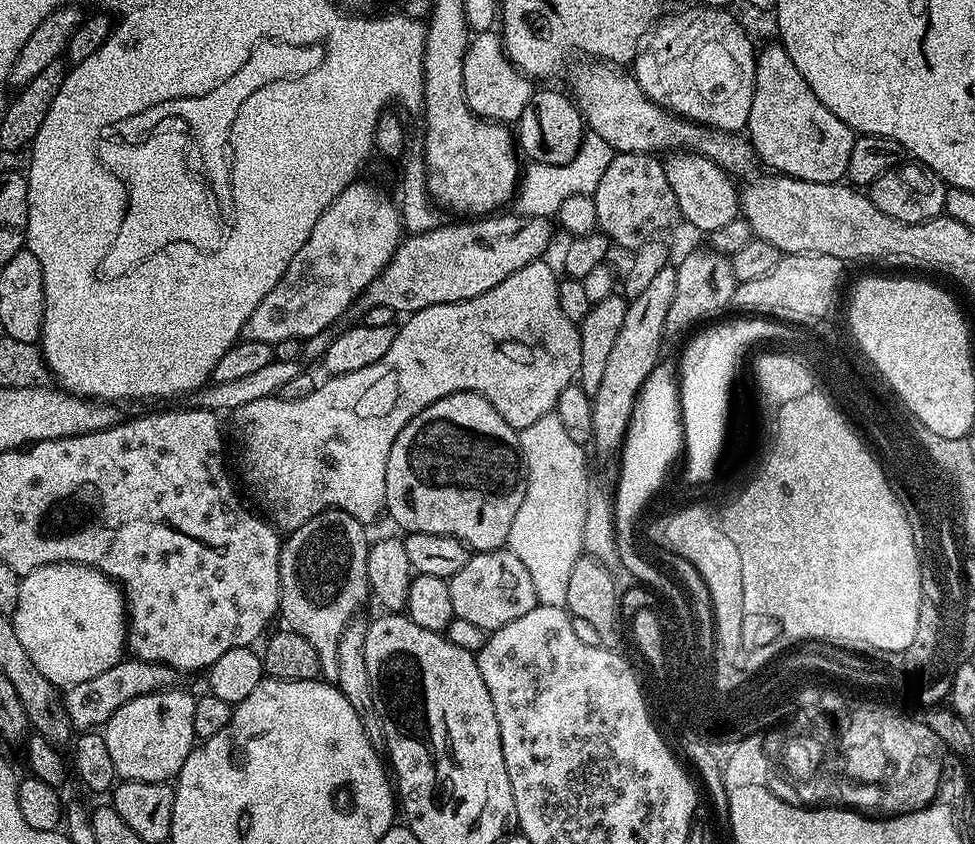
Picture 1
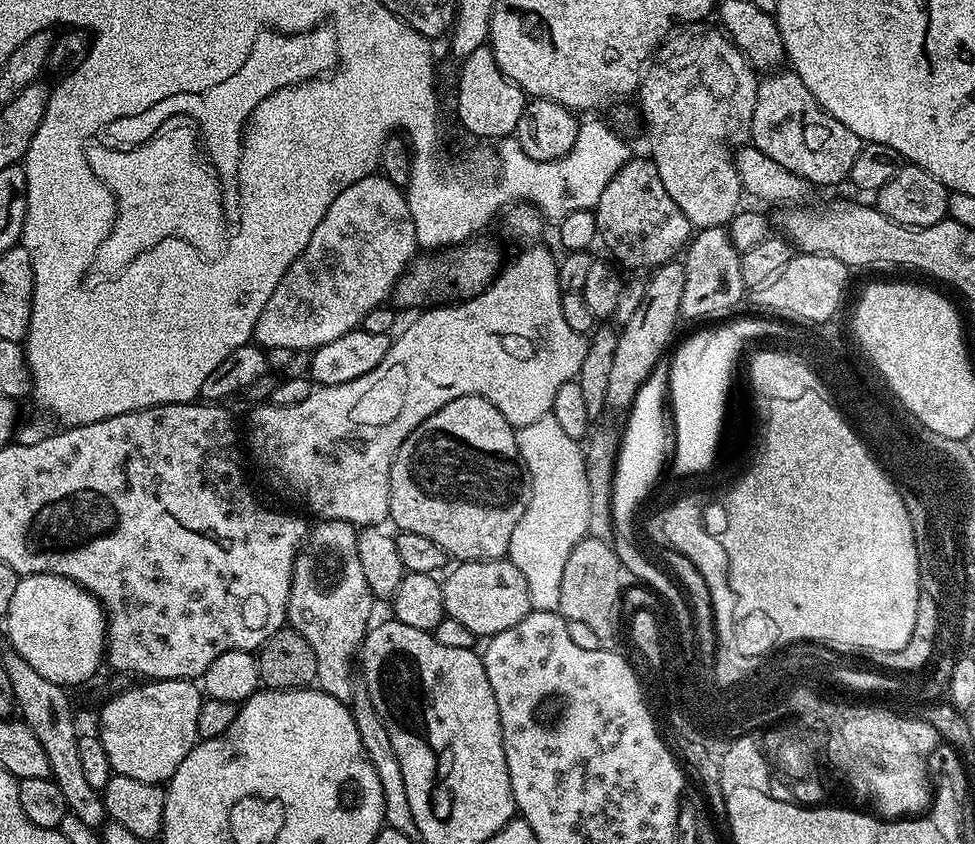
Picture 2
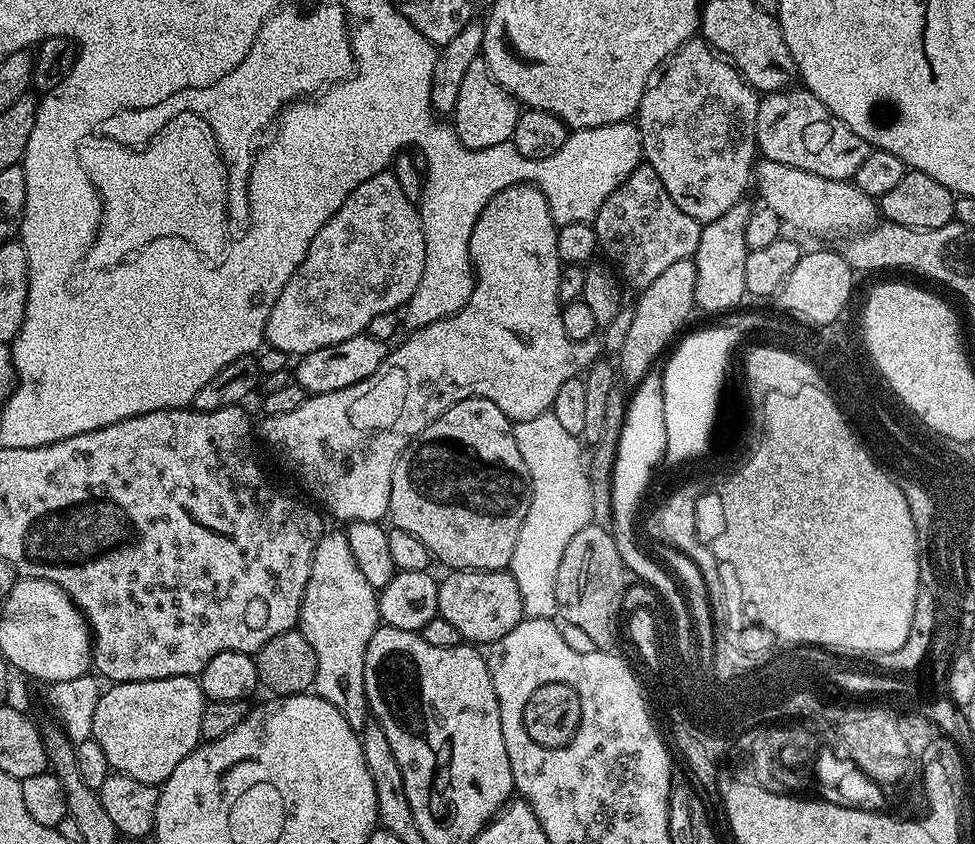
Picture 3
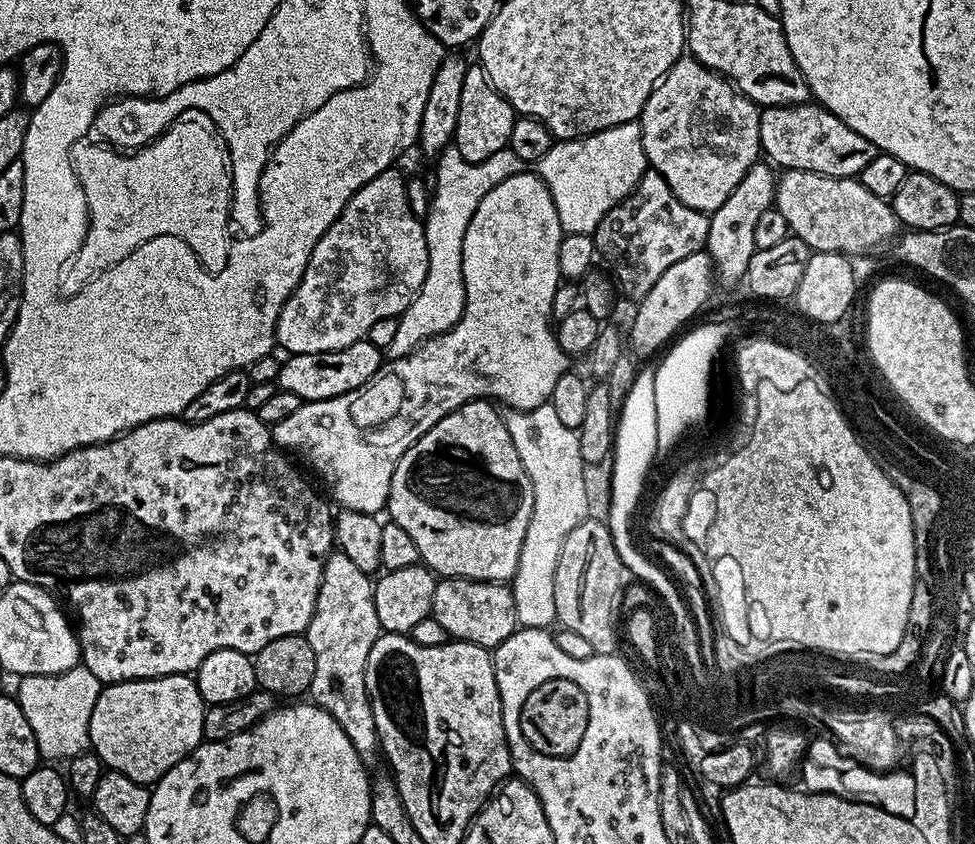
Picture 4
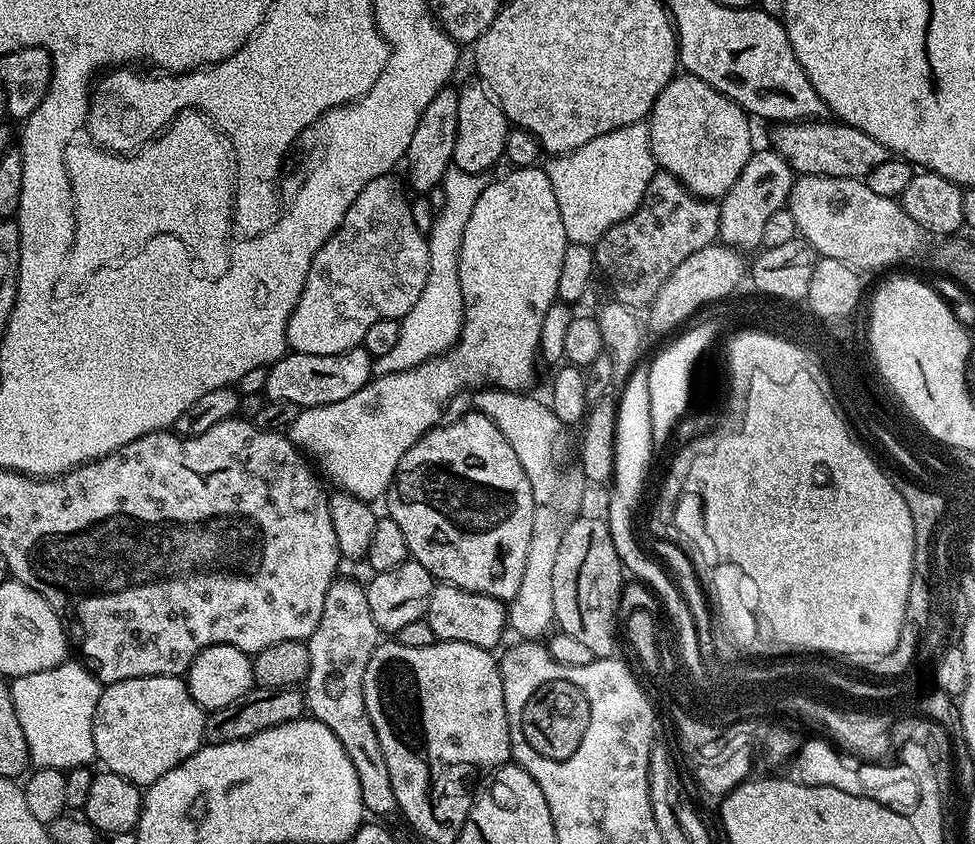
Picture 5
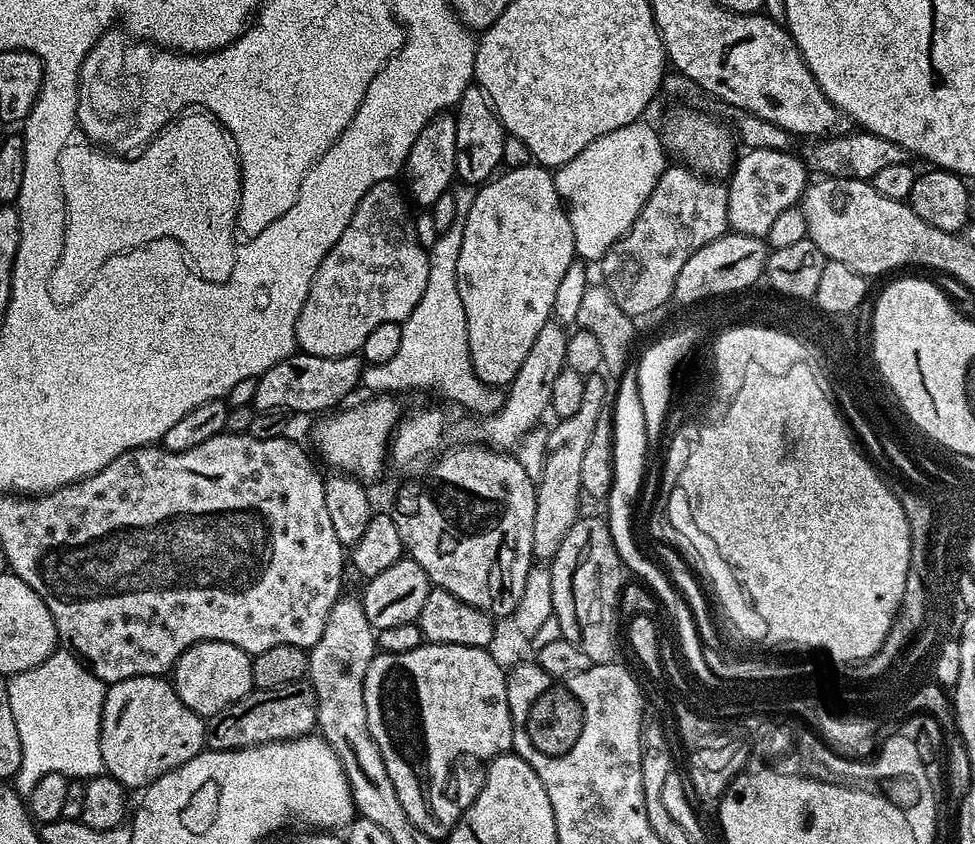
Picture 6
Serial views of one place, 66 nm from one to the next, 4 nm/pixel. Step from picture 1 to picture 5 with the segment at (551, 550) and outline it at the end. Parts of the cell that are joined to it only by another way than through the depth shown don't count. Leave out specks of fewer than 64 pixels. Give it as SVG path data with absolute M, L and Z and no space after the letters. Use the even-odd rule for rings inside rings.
M501 388L477 389L473 393L472 406L475 411L490 418L498 426L498 430L502 430L502 434L506 434L506 442L514 446L514 454L518 454L518 462L522 462L526 478L530 478L536 503L534 530L530 538L530 550L526 550L526 570L522 570L522 586L518 586L518 594L515 600L507 605L507 609L508 628L520 635L517 637L536 642L553 627L556 619L554 561L558 559L558 546L562 546L565 528L579 513L579 500L582 498L585 479L576 470L566 473L564 477L556 473L556 443L559 442L562 431L560 419L545 401L543 404L528 395Z

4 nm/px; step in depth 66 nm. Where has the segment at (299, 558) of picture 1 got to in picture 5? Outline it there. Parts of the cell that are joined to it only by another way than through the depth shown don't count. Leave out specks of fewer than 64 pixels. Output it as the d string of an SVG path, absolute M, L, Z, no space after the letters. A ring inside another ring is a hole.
M333 580L330 590L326 590L322 618L314 634L306 641L310 650L310 674L303 694L307 711L334 730L334 738L338 738L342 750L350 754L350 762L354 762L354 771L358 774L358 786L362 786L362 802L376 818L397 811L394 786L390 786L390 770L386 770L386 757L382 755L378 734L374 734L370 714L364 708L366 666L381 640L380 627L374 622L374 614L370 614L365 585L356 580Z

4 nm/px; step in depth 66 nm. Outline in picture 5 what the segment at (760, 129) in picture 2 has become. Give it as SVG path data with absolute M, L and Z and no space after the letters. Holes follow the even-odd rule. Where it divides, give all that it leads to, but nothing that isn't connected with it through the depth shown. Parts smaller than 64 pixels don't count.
M828 118L780 122L773 128L776 129L772 132L771 147L786 158L796 174L866 178L874 166L890 159L888 148L882 146L878 138L870 138L870 134L862 134L862 130Z

